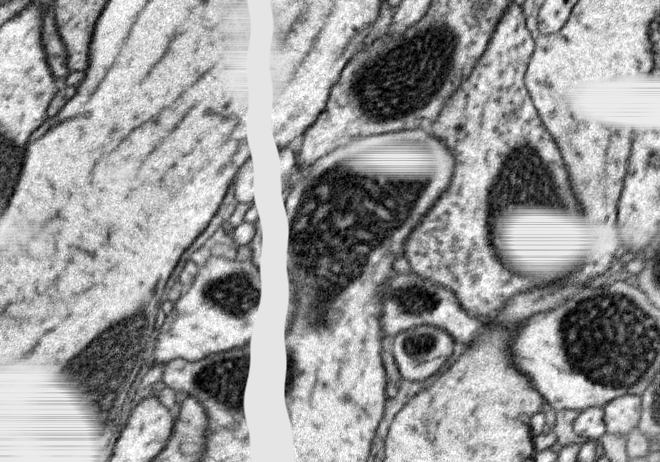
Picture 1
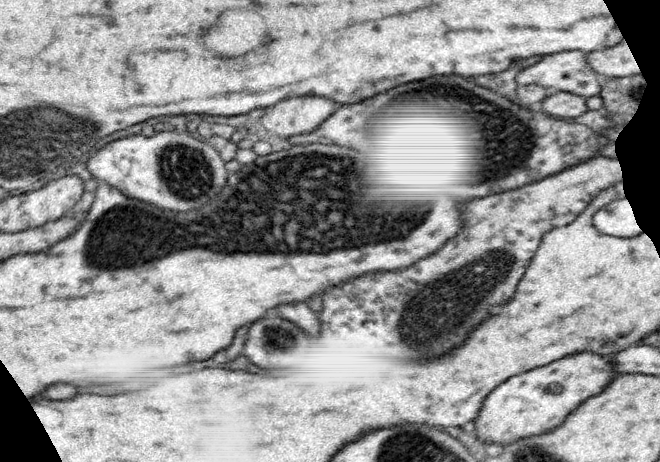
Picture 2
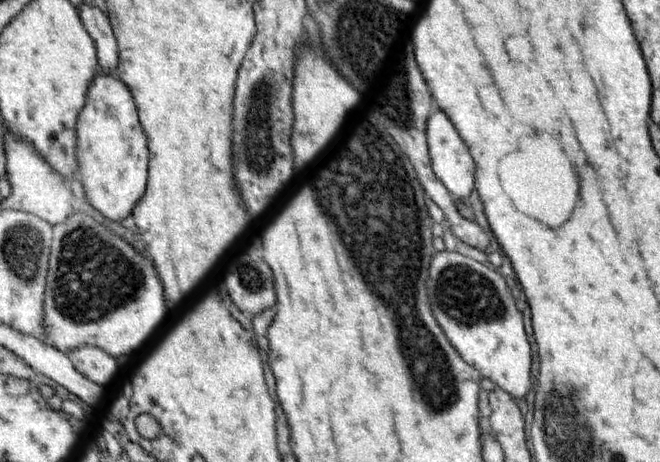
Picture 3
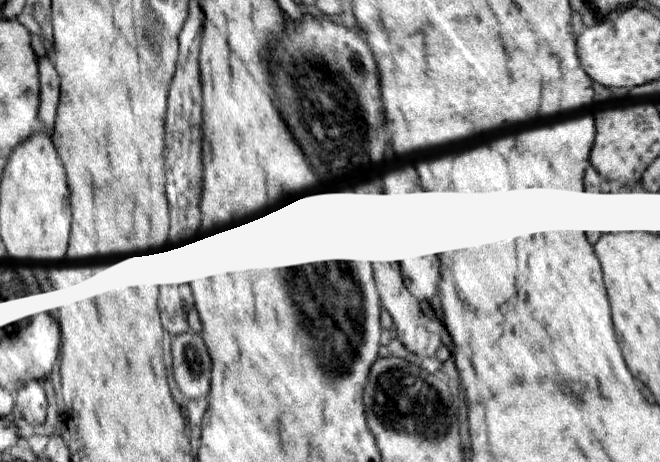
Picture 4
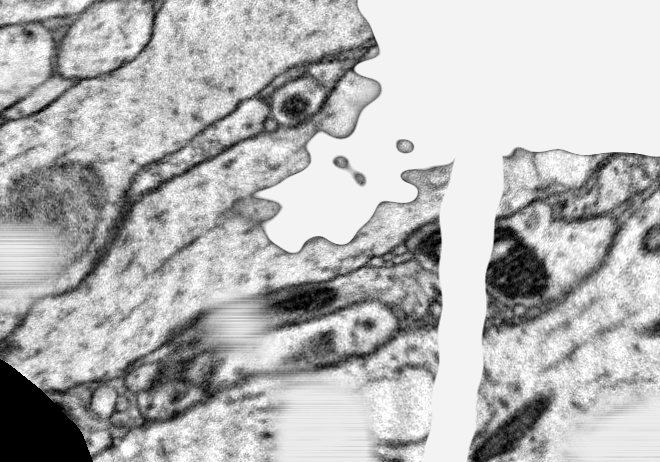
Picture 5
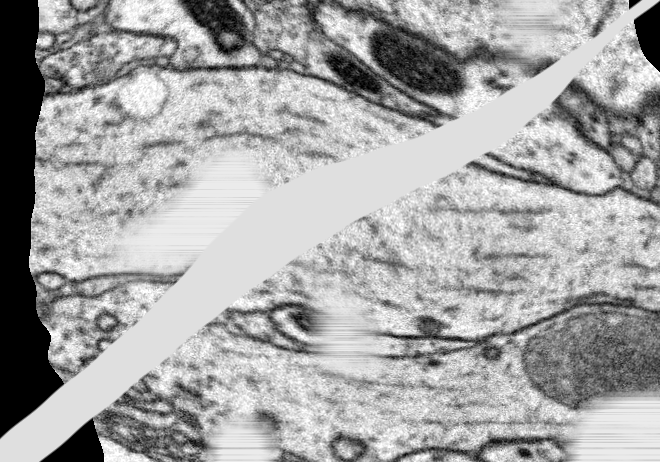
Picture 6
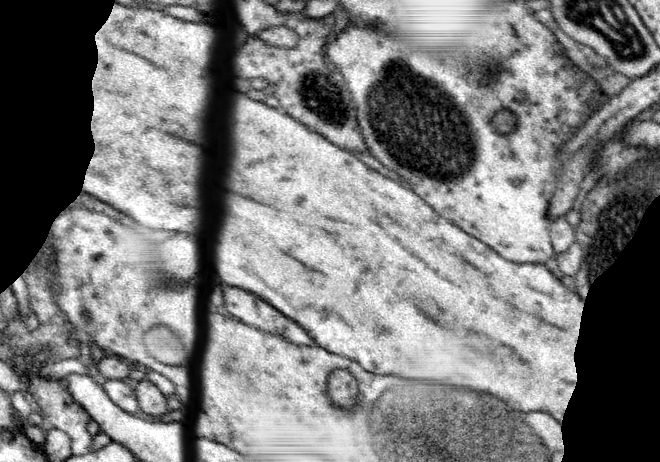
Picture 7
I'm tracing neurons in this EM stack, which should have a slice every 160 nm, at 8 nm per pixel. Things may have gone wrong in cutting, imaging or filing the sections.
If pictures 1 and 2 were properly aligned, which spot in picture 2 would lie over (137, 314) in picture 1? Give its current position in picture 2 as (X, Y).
(121, 117)

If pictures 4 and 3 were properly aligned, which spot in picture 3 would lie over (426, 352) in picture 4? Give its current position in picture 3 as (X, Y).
(486, 255)

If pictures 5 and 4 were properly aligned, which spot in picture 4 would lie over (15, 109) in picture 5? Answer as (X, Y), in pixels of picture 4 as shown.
(46, 95)

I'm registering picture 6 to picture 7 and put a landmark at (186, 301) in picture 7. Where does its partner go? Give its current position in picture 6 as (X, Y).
(268, 369)

